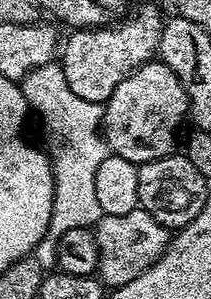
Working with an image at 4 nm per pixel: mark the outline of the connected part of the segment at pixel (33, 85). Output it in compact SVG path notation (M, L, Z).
M57 61L28 72L20 85L27 107L33 113L35 110L42 121L42 134L46 137L44 149L50 159L50 171L54 174L52 216L45 236L32 251L32 257L44 272L48 272L57 265L58 240L64 232L72 232L72 228L93 227L102 219L95 183L96 172L108 155L108 147L100 133L99 103L80 100L80 96L68 88L68 80L64 80L64 72Z

